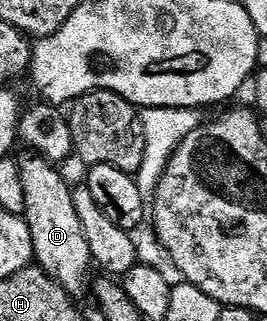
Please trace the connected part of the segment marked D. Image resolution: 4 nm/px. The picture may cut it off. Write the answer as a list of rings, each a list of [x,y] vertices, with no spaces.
[[[39,155],[19,158],[22,192],[26,194],[26,207],[22,214],[32,236],[35,264],[52,276],[67,293],[79,295],[88,281],[88,265],[93,264],[90,247],[84,238],[78,211],[74,211],[73,186],[62,179],[59,168]]]

